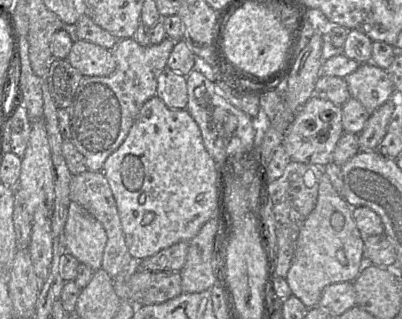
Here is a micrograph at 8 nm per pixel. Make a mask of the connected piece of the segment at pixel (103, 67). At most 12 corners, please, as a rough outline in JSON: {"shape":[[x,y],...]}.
{"shape":[[74,42],[66,58],[83,76],[109,76],[112,52]]}

